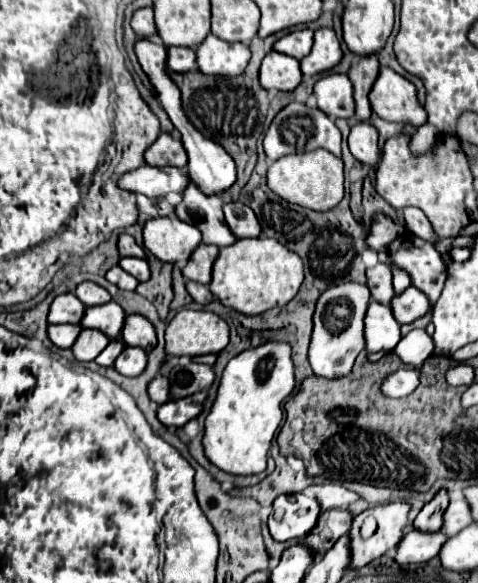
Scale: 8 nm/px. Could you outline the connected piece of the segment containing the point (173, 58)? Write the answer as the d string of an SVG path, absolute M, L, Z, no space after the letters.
M185 46L167 48L167 70L173 72L189 72L195 70L195 50Z

